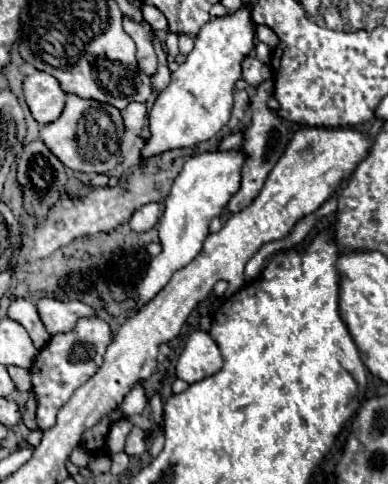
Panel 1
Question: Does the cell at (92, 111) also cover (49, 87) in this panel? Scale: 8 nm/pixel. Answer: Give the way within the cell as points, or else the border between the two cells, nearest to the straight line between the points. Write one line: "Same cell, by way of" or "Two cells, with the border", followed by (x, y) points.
Two cells, with the border (40, 127), (44, 127), (46, 126), (46, 124), (51, 124), (52, 122), (55, 122), (62, 115), (62, 112), (64, 111), (66, 105), (67, 93)

